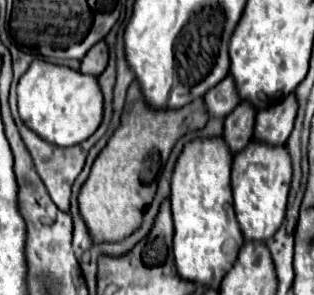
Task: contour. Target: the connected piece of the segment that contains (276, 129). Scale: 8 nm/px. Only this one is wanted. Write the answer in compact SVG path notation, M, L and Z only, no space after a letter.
M294 92L276 104L270 104L270 108L262 108L256 116L254 138L268 144L284 144L292 132L296 112L298 100Z

